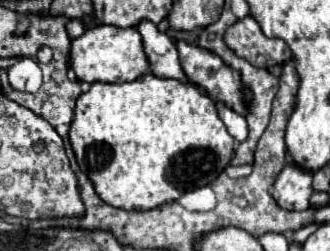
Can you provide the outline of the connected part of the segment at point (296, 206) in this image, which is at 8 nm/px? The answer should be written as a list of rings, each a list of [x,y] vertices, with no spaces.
[[[286,165],[272,185],[272,197],[278,207],[288,211],[304,211],[310,207],[312,197],[312,173],[298,165]]]

